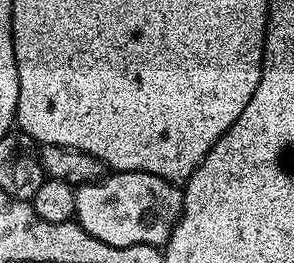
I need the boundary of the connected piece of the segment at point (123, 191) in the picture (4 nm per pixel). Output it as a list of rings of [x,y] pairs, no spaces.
[[[112,172],[100,181],[76,188],[76,222],[109,246],[162,246],[171,237],[182,213],[180,186],[148,172]]]

